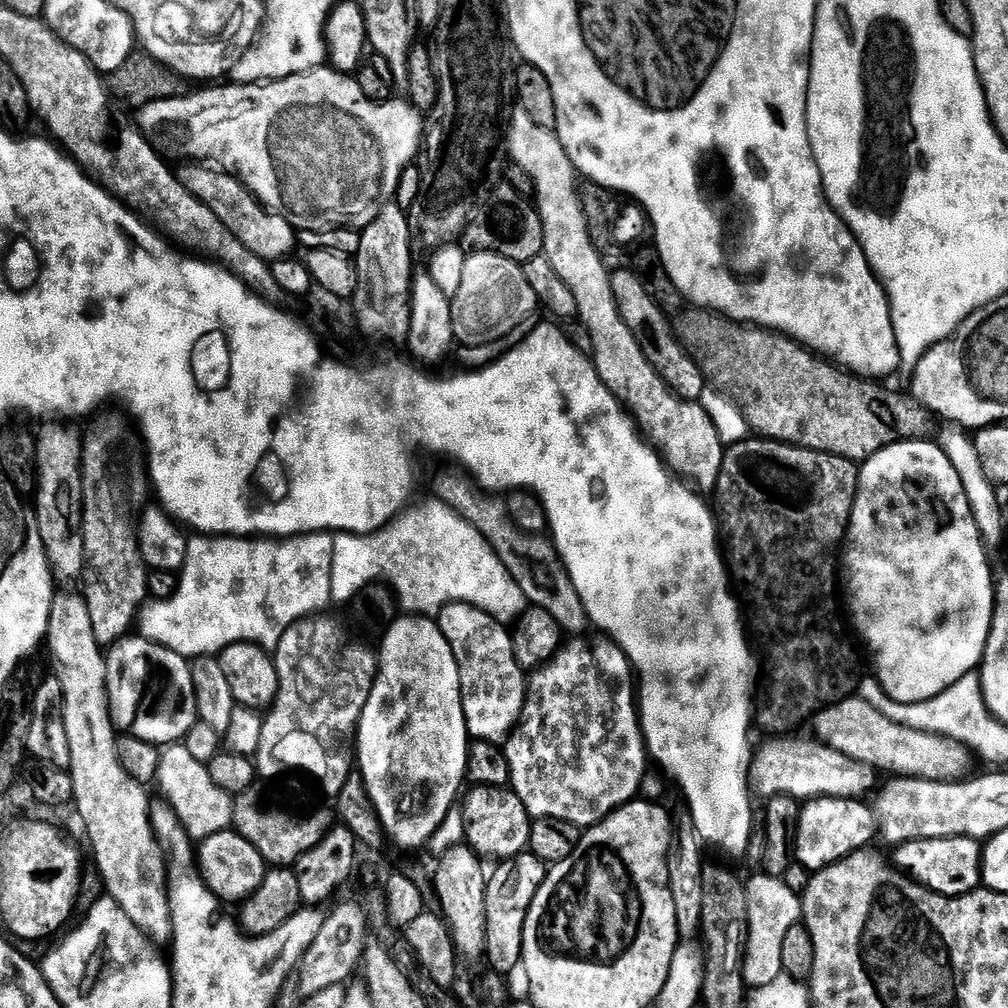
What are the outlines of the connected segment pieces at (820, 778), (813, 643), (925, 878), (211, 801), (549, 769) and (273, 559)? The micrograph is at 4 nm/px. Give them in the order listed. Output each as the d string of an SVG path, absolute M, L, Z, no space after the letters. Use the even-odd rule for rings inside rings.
M768 738L761 748L755 749L748 768L748 782L757 797L794 796L807 802L817 796L837 796L854 800L872 786L873 771L857 760L846 758L827 743L816 740L792 740L796 738Z
M751 438L752 440L740 440L736 445L729 447L724 454L724 461L722 462L722 470L720 471L720 476L717 480L714 481L714 488L716 488L716 504L714 503L714 516L718 521L718 532L722 537L722 548L726 553L726 568L730 573L731 579L733 581L736 580L740 583L740 588L744 591L744 600L743 603L746 605L748 603L748 608L752 611L752 616L756 621L753 624L750 624L750 628L756 631L756 636L760 639L760 644L764 647L764 660L768 663L768 681L764 684L764 701L759 701L758 707L754 712L754 724L755 727L760 727L762 731L768 732L764 734L792 734L796 727L799 724L804 724L807 722L811 716L816 716L823 713L829 706L832 704L836 704L839 700L846 700L849 696L853 695L857 691L858 688L858 675L856 676L856 652L852 649L852 644L848 641L848 636L844 633L844 624L840 621L840 616L836 613L836 596L835 592L838 592L838 568L832 565L832 544L839 545L841 541L843 541L847 530L848 530L848 515L852 510L852 498L856 492L856 477L858 475L858 468L855 463L849 462L844 459L842 456L832 456L829 452L815 452L814 450L810 450L809 448L800 448L797 444L781 444L779 440L769 440L767 438Z
M951 836L950 838L934 838L933 840L908 840L905 844L895 845L894 863L901 872L917 880L924 888L943 896L965 896L968 892L977 891L981 887L980 857L982 844L968 836Z
M182 742L169 744L161 751L155 783L160 784L160 792L164 795L161 797L172 807L193 842L205 840L210 834L227 832L233 827L233 797L214 786L207 765L194 758Z
M572 638L568 645L561 652L556 652L552 656L552 661L541 663L539 667L531 673L532 681L526 684L526 695L524 697L524 708L520 711L520 717L515 723L515 727L508 732L506 739L502 744L502 753L504 761L508 764L508 779L510 788L518 798L521 799L522 805L525 806L530 817L540 819L556 819L569 826L577 824L580 830L587 830L593 824L600 820L605 820L609 814L621 808L624 804L630 804L637 799L640 792L640 782L642 771L640 772L640 759L645 759L646 745L644 734L640 730L640 717L638 715L637 705L628 696L620 700L620 684L604 669L604 664L600 661L600 656L596 653L596 648L588 640L578 640L582 638Z
M305 532L302 536L283 538L193 535L188 542L184 566L178 572L180 585L176 593L169 600L160 600L153 608L145 607L139 613L139 635L185 658L215 657L231 644L256 644L262 649L274 650L289 621L317 613L332 600L331 565L332 536L328 532Z

